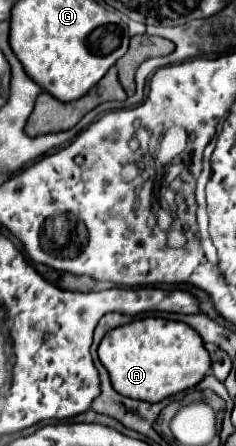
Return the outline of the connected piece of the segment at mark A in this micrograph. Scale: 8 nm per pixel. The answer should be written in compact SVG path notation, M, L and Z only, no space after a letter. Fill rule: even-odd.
M161 317L135 319L107 333L99 345L99 359L109 371L117 393L149 403L159 403L169 395L197 385L211 367L201 337L189 325Z

